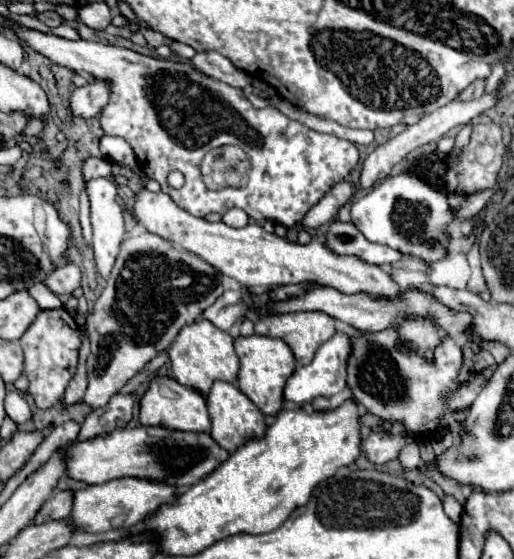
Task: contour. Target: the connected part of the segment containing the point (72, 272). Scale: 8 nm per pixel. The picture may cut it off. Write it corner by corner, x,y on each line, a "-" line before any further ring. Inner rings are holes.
64,264
46,278
46,288
56,296
70,296
80,288
80,268
74,264

